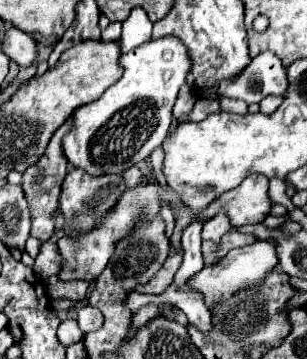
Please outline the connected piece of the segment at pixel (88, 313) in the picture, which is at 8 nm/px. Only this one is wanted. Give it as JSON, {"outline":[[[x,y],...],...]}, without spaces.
{"outline":[[[86,304],[86,306],[80,306],[76,320],[78,320],[80,330],[82,330],[84,334],[88,334],[88,332],[94,332],[94,330],[98,330],[98,328],[102,326],[104,316],[102,316],[100,310],[96,310],[96,308],[92,308],[92,306]]]}

